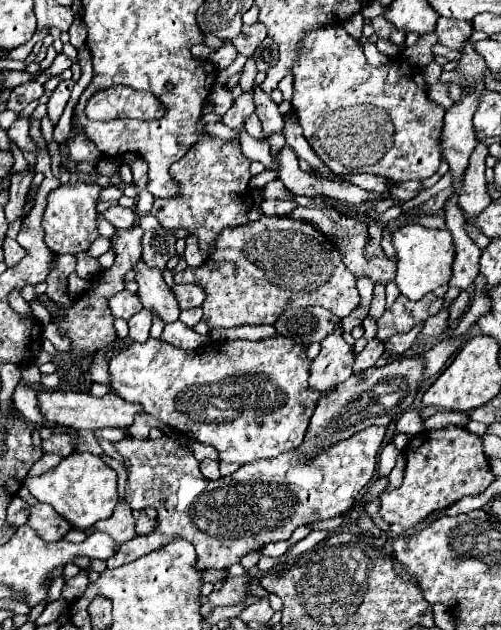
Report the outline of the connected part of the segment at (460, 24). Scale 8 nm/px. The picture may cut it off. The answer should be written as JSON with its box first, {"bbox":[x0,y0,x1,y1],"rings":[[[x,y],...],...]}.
{"bbox":[435,16,473,50],"rings":[[[443,16],[437,20],[437,28],[435,28],[439,42],[447,48],[453,48],[453,50],[459,50],[459,46],[471,36],[471,32],[473,32],[471,22],[443,18]]]}

